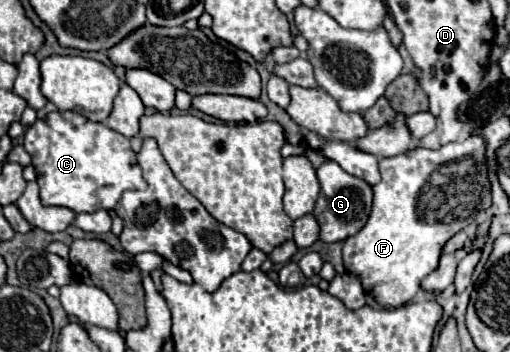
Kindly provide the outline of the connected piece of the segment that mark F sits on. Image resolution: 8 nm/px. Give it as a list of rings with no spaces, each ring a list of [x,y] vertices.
[[[470,135],[470,137],[464,139],[464,141],[448,143],[448,145],[440,147],[440,149],[436,149],[436,151],[430,151],[430,149],[410,149],[410,151],[406,151],[406,153],[402,153],[402,155],[382,159],[382,161],[378,163],[378,167],[380,167],[382,179],[380,179],[380,183],[376,183],[376,185],[372,187],[372,191],[374,191],[374,203],[372,203],[370,217],[368,217],[366,225],[364,225],[356,235],[344,239],[344,243],[342,243],[342,259],[344,259],[344,269],[346,269],[348,273],[356,275],[356,277],[362,281],[364,293],[370,295],[378,305],[382,305],[382,307],[400,307],[400,305],[412,301],[412,297],[414,297],[414,295],[418,293],[418,289],[420,289],[422,279],[438,267],[438,257],[440,257],[440,253],[442,253],[444,243],[446,243],[452,235],[456,235],[458,231],[462,231],[466,225],[474,223],[476,211],[490,207],[490,183],[488,183],[488,175],[486,175],[486,167],[484,167],[484,141],[482,141],[480,135]]]

